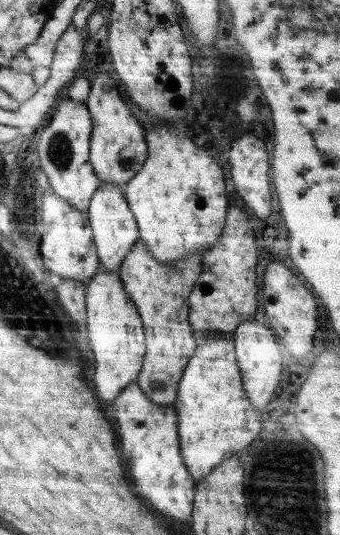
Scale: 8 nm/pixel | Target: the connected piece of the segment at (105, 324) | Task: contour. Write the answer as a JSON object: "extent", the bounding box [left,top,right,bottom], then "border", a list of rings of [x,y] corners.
{"extent":[86,269,146,400],"border":[[[101,269],[86,286],[87,348],[95,354],[95,388],[103,400],[115,400],[119,392],[137,380],[146,353],[143,321],[125,292],[119,273]]]}

